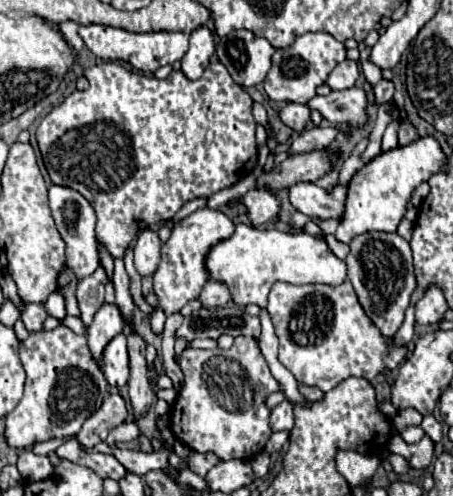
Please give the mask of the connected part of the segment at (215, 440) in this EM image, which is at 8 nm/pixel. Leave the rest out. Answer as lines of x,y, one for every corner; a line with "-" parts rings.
235,337
235,343
231,349
195,349
187,347
179,361
185,383
177,395
177,401
169,415
169,427
175,433
177,439
187,443
197,453
215,453
223,461
229,459
245,459
249,461
253,455
261,453
271,437
269,429
269,409
265,405
265,399
269,393
279,391
279,383
273,379
267,361
263,359
257,339
255,337

